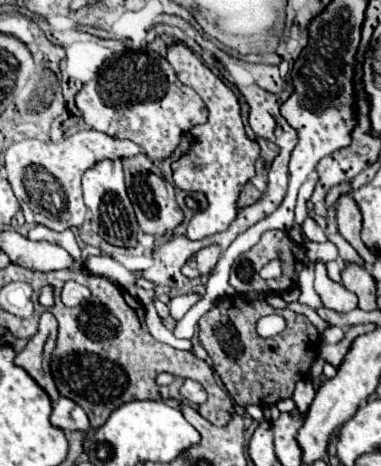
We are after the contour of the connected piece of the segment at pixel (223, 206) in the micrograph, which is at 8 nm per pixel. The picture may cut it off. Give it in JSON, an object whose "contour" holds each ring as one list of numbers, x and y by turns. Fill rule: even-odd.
{"contour":[[170,45,166,59,174,67,176,77,184,85,192,87,210,111,208,121,190,131,190,135,194,137,190,153,172,165,174,181,180,189,184,189,186,193,202,193,206,197,206,207,202,207,192,217,186,231,186,237,190,241,198,241,214,233,226,231,230,223,236,219,236,199,242,185,256,175,254,161,260,155,260,147,256,145,256,141,250,141,244,133,240,105,232,89,218,75,214,75,186,45]]}

